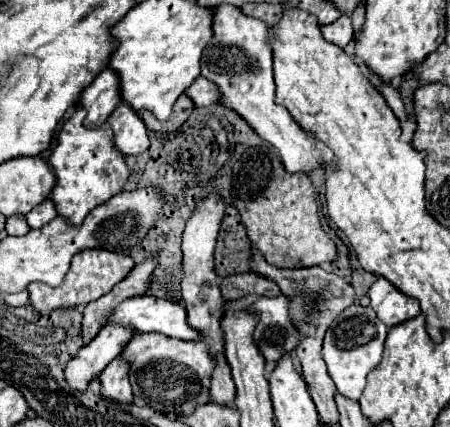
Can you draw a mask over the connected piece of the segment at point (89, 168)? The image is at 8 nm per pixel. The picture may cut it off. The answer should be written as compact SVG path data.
M79 108L63 124L63 128L59 132L57 146L49 158L49 164L53 166L53 170L57 174L57 184L51 192L53 200L51 198L43 200L25 216L27 224L31 228L45 226L53 218L57 218L57 212L61 216L65 216L71 224L79 226L95 206L99 206L105 200L109 200L111 196L119 194L131 176L131 170L125 164L125 156L117 154L117 150L113 150L113 134L109 134L109 128L101 126L97 130L89 130L83 126L83 120L85 120L85 110Z

